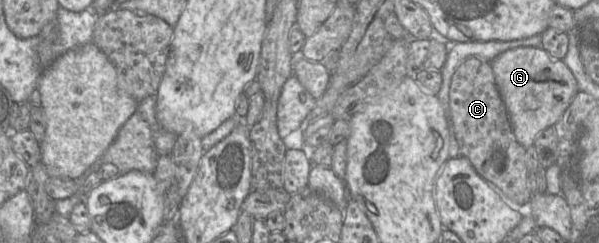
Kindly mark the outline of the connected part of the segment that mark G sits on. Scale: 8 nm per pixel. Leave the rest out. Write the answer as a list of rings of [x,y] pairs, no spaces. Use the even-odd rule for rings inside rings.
[[[542,47],[509,49],[490,64],[514,136],[524,148],[533,146],[542,130],[558,122],[579,91],[576,79],[565,62],[553,59]]]

